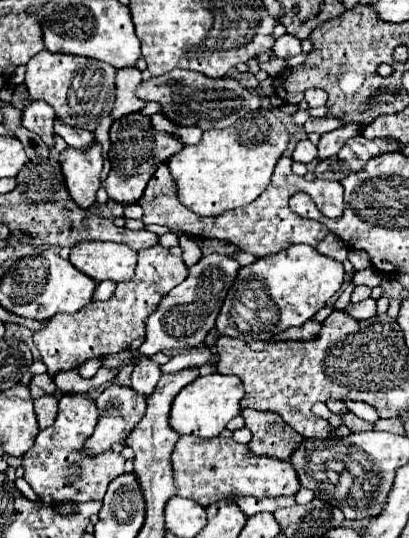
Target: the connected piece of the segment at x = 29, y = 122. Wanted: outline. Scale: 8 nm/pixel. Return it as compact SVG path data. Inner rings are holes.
M31 100L31 104L23 112L23 126L27 130L39 134L49 150L55 146L53 122L55 122L53 108L49 104L43 104L43 100L39 100L39 102Z

